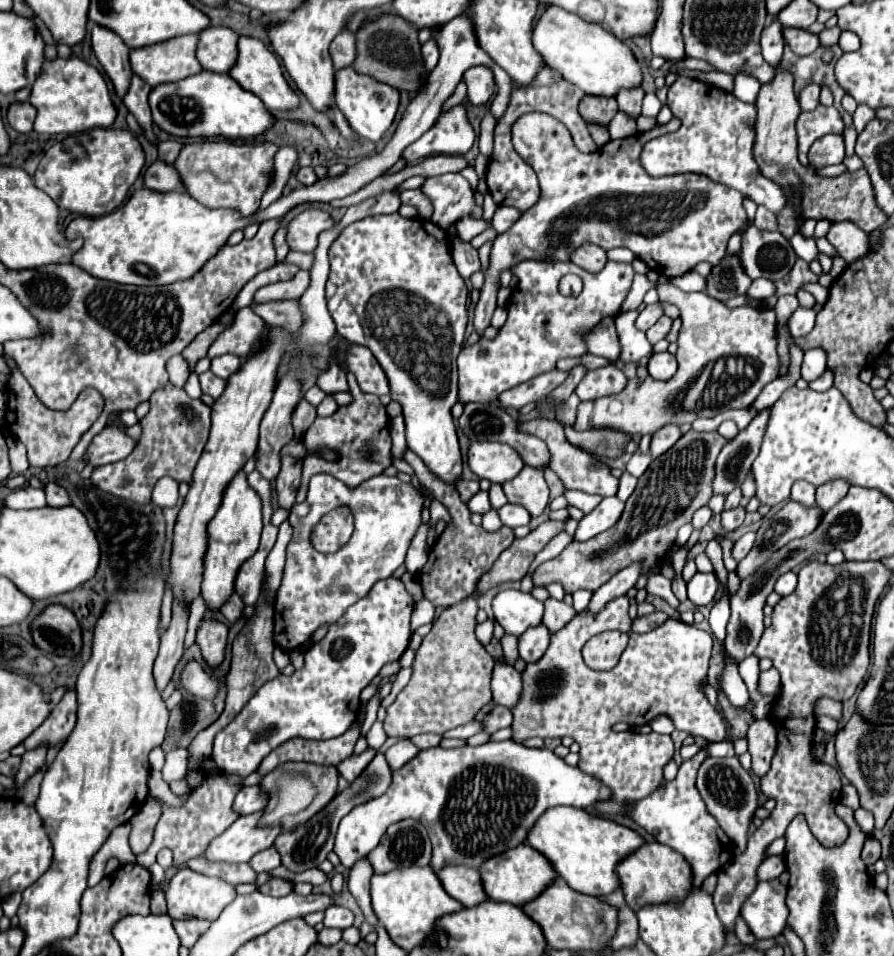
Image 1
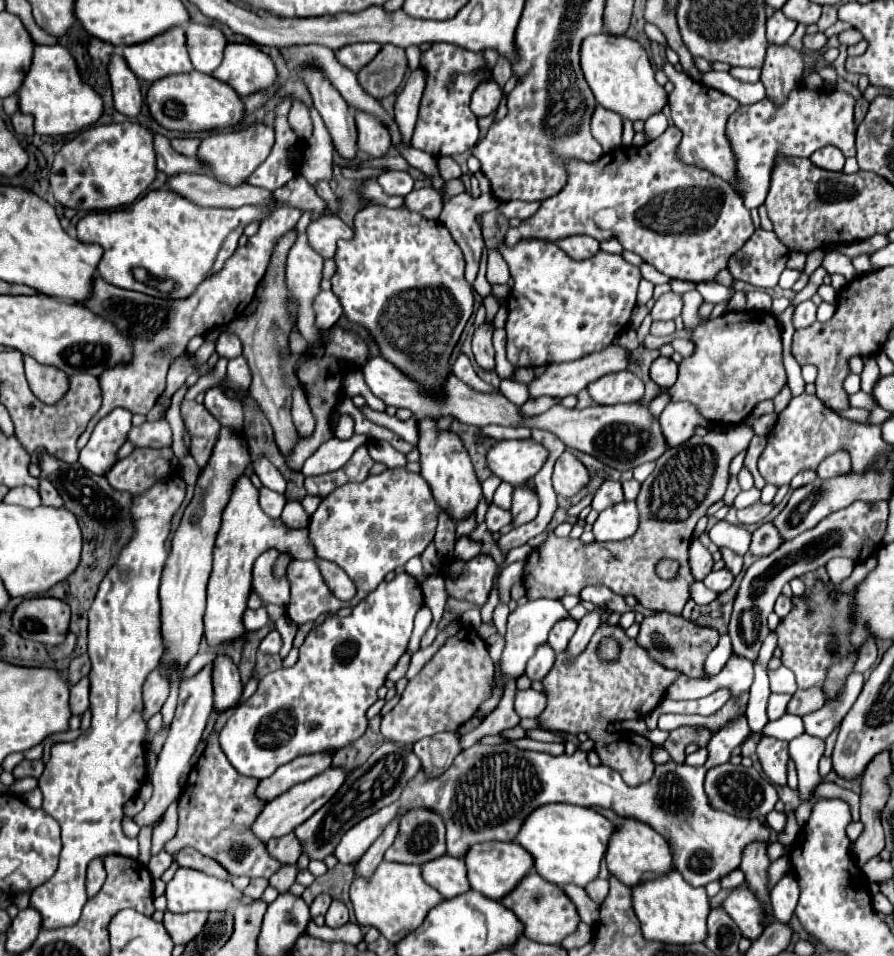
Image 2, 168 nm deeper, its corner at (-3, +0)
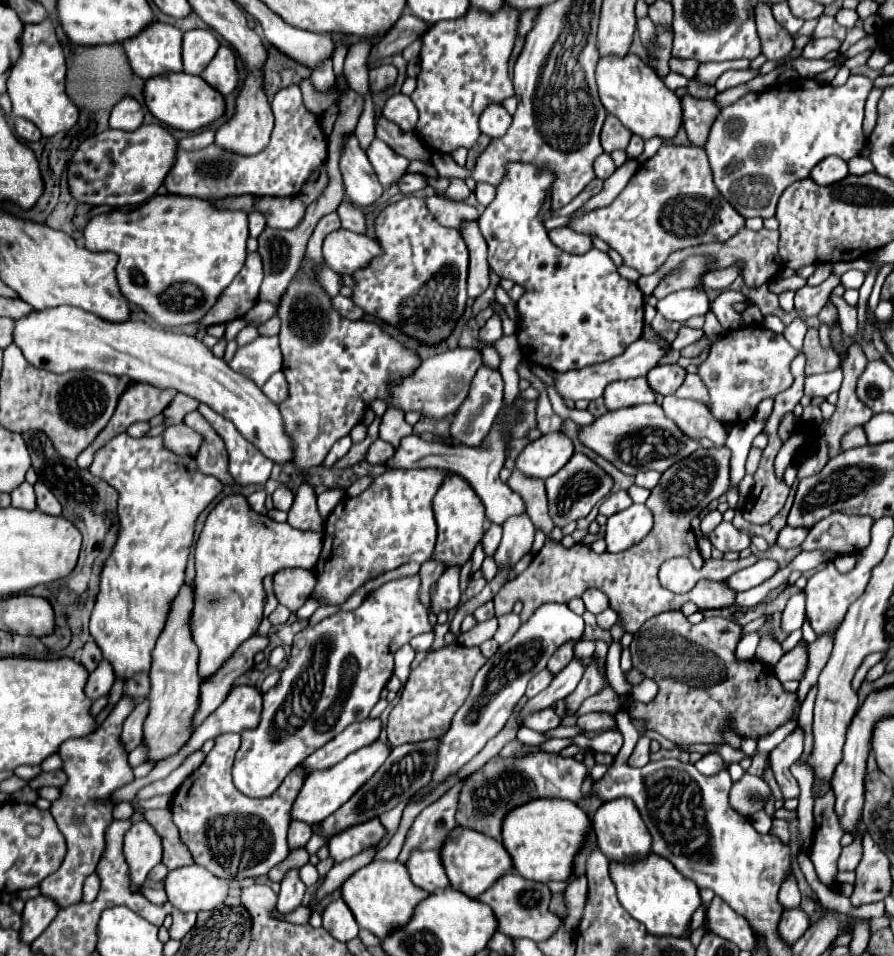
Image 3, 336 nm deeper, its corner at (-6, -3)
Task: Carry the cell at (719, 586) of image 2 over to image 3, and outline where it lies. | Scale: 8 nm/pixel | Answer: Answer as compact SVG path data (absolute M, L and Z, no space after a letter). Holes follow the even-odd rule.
M758 559L758 563L754 563L752 567L748 569L742 569L740 573L734 573L728 583L732 585L732 589L738 589L738 591L748 591L764 581L768 581L770 577L776 575L776 571L780 569L778 561L772 561L772 559Z

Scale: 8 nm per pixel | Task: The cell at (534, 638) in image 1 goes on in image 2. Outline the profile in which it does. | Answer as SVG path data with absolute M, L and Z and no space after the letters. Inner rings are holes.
M541 644L541 646L537 646L533 658L527 662L525 674L531 680L541 680L553 668L553 662L555 662L555 652L551 650L549 644Z

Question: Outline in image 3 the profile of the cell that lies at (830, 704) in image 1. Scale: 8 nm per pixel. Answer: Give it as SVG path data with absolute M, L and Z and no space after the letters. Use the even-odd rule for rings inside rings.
M666 611L650 621L646 621L636 633L630 643L632 665L636 671L654 679L658 683L658 695L650 703L634 703L628 713L632 719L644 721L650 731L664 735L674 743L712 743L724 745L726 739L722 731L730 727L742 739L750 737L758 741L760 737L772 733L776 727L790 719L790 713L796 703L796 693L788 693L782 689L776 673L758 663L758 659L740 661L736 659L736 645L742 637L742 627L734 619L724 617L708 617L698 625L690 625L682 611Z

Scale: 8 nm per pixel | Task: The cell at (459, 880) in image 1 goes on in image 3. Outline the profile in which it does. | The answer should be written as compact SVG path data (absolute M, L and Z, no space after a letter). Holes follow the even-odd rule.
M412 849L410 857L406 861L406 869L410 873L410 879L416 887L432 893L434 889L444 889L448 885L448 877L444 873L444 867L440 865L438 851L420 851Z

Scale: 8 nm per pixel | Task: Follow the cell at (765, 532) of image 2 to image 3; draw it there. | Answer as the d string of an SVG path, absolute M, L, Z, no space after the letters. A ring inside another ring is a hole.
M784 527L782 533L778 535L778 545L784 547L784 549L790 549L790 547L800 547L802 541L806 539L808 535L808 527Z

